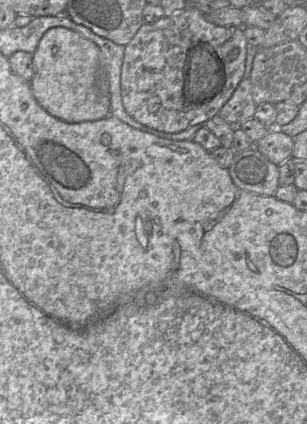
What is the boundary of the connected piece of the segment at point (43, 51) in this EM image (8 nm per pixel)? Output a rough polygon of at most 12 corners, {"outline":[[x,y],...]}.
{"outline":[[65,27],[33,54],[37,102],[67,123],[110,115],[100,49]]}

